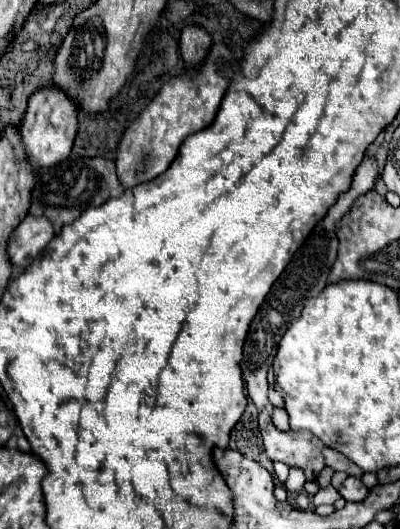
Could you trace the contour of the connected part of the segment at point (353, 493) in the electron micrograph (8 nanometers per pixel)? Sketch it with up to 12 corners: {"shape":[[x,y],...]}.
{"shape":[[348,477],[338,493],[346,501],[362,501],[368,495],[364,483]]}

